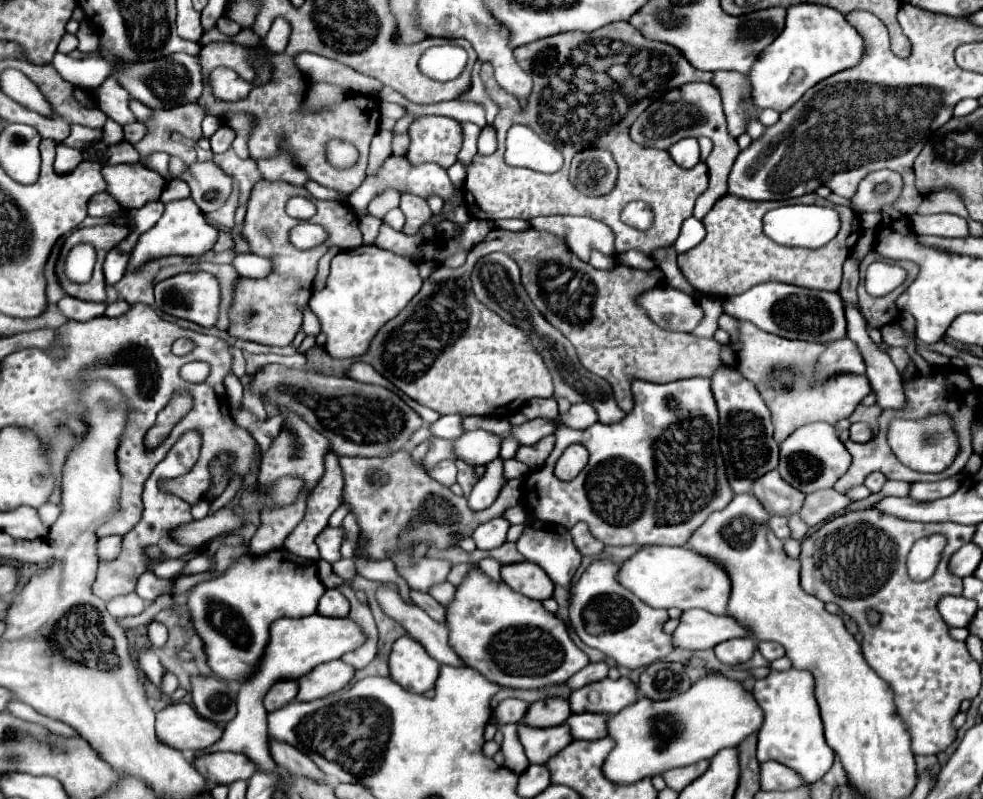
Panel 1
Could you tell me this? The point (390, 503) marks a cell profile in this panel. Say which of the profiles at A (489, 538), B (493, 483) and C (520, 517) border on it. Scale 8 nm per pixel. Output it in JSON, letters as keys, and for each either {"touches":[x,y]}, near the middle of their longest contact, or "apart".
{"A":{"touches":[485,522]},"B":{"touches":[485,508]},"C":{"touches":[510,507]}}

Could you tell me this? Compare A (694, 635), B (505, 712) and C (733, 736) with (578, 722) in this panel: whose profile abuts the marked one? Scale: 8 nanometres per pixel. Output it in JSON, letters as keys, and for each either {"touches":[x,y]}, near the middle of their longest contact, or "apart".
{"A":"apart","B":"apart","C":{"touches":[607,725]}}

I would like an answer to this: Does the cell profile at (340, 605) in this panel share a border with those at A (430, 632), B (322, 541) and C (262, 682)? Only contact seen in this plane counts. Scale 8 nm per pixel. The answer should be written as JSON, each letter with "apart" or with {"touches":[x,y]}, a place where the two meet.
{"A":"apart","B":"apart","C":{"touches":[331,616]}}

